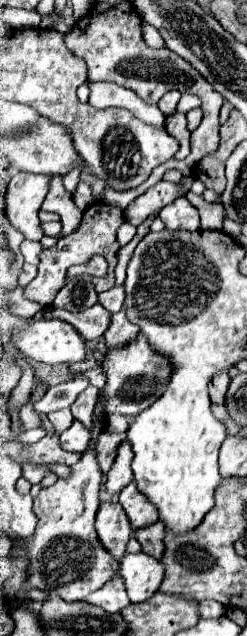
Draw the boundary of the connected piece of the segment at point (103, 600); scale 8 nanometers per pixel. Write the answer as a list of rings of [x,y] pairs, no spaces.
[[[120,576],[110,580],[110,584],[102,586],[98,592],[92,592],[90,596],[86,596],[86,602],[106,610],[108,614],[116,614],[116,612],[120,612],[122,608],[126,608],[130,604]]]

